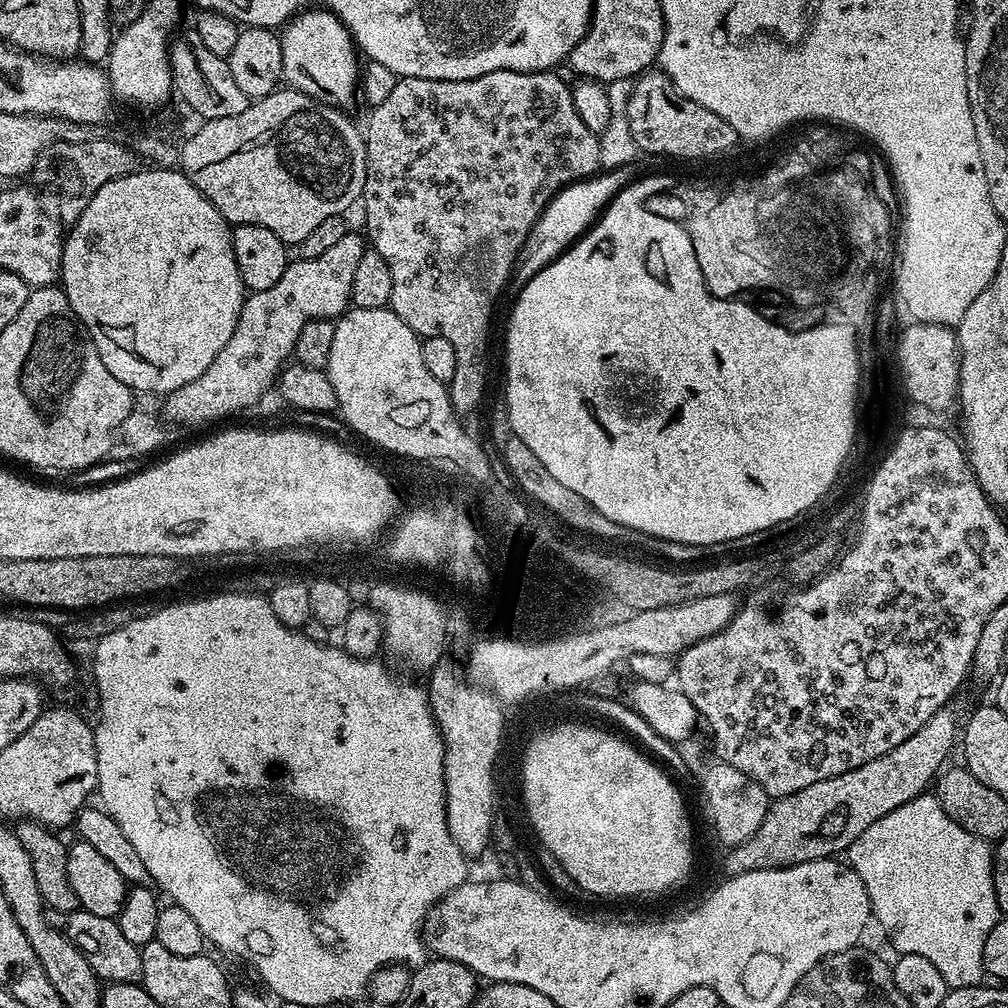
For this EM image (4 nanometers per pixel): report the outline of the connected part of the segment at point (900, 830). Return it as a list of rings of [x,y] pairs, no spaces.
[[[925,794],[914,798],[910,802],[906,802],[906,806],[898,806],[898,810],[878,818],[878,822],[874,822],[874,826],[870,826],[866,830],[862,830],[862,834],[858,834],[858,838],[848,847],[846,853],[847,863],[852,865],[852,869],[858,874],[858,878],[862,878],[862,882],[866,886],[866,894],[872,903],[875,923],[880,923],[888,931],[888,940],[897,948],[895,951],[900,954],[922,954],[922,958],[928,959],[942,973],[942,978],[946,978],[949,989],[975,988],[983,981],[980,979],[985,979],[982,946],[986,946],[986,934],[990,934],[990,930],[994,930],[996,921],[1002,916],[994,894],[993,859],[993,845],[989,841],[970,834],[970,830],[962,830],[962,826],[958,826],[958,822],[954,822],[954,818],[950,818],[950,814],[946,814],[946,810],[942,810],[935,794]]]

